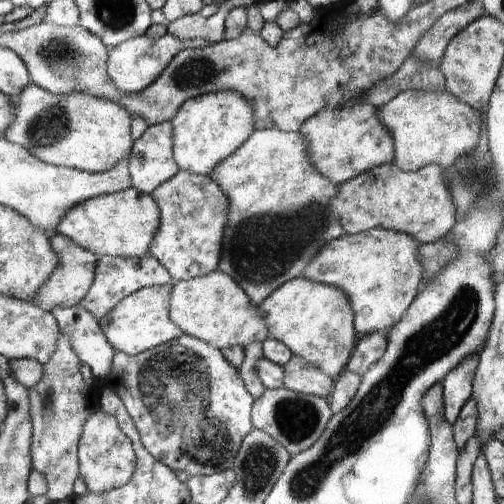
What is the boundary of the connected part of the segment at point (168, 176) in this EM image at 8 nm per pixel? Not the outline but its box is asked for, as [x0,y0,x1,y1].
[129,121,180,194]

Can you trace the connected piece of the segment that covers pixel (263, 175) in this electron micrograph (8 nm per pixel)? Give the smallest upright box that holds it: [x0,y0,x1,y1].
[208,129,344,308]

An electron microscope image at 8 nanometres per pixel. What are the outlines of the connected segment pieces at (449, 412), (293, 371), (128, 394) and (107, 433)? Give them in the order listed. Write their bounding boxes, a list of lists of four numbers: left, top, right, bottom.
[[441,355,479,424],[282,354,335,398],[110,334,255,476],[77,409,137,494]]

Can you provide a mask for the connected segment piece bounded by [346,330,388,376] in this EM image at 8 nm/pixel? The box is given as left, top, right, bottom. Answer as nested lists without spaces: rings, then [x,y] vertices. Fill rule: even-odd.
[[[386,330],[363,335],[362,340],[358,340],[358,352],[353,352],[346,370],[364,376],[382,358],[387,347],[387,335]]]

